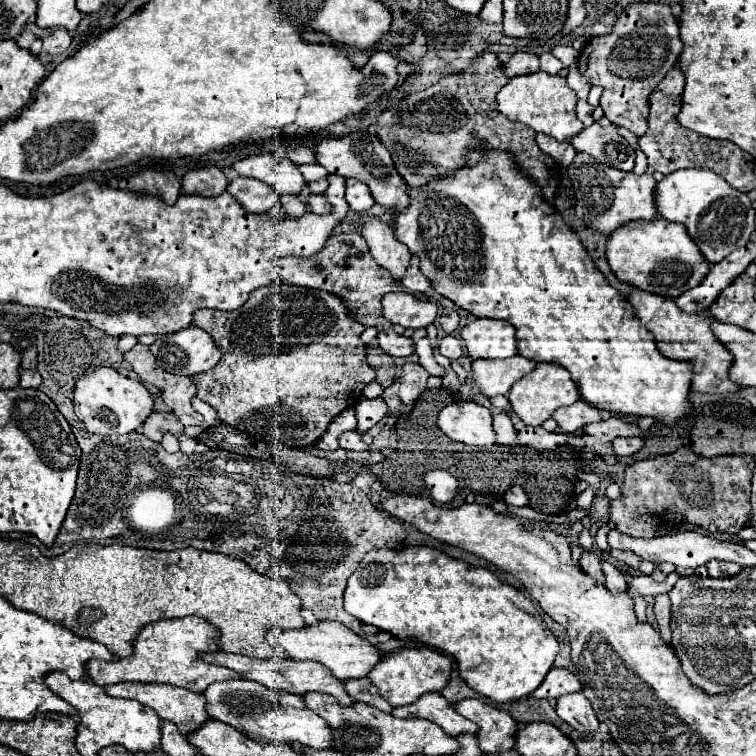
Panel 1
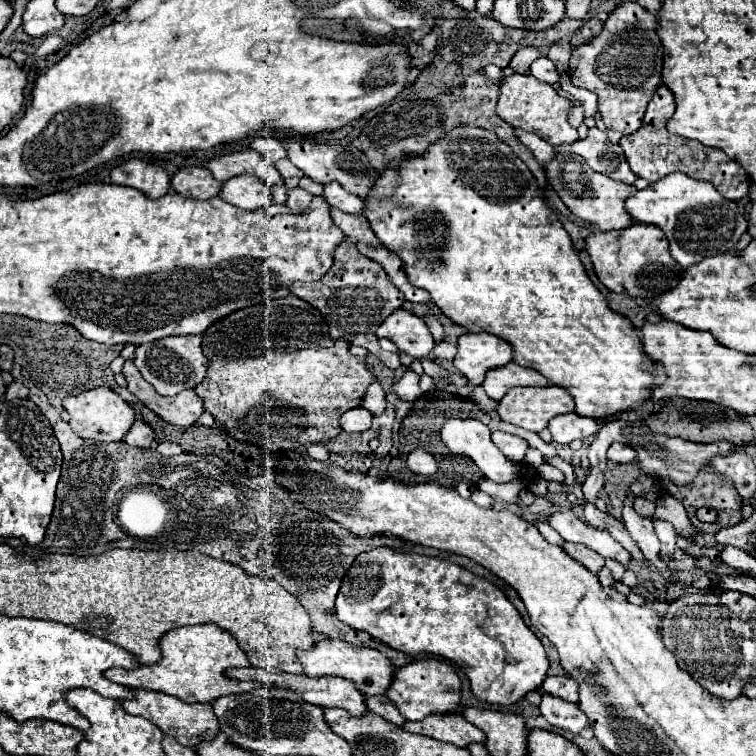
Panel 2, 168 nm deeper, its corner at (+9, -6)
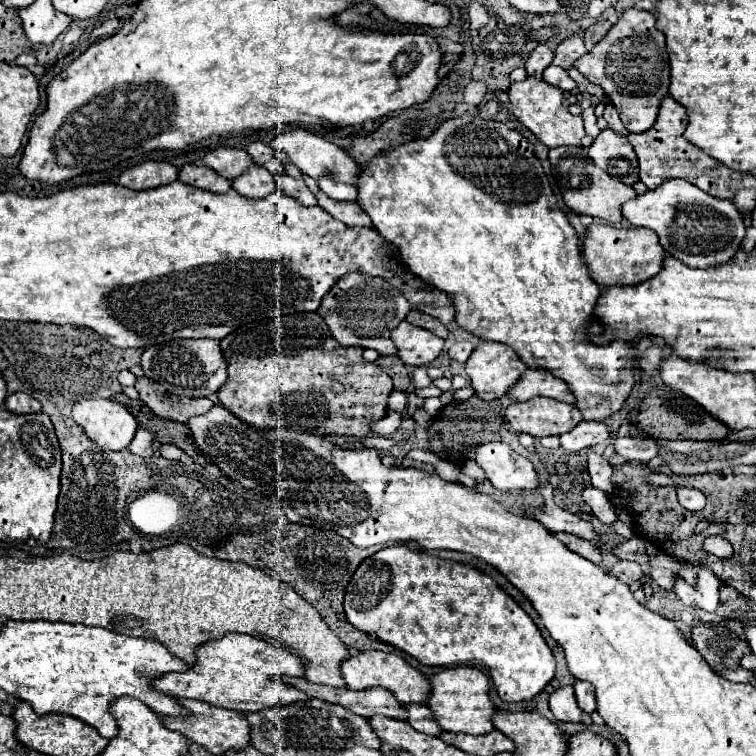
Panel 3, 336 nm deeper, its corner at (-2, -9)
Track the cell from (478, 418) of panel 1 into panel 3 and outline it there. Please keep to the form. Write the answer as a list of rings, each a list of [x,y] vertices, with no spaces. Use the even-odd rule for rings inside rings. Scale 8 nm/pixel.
[[[503,441],[479,445],[475,461],[485,471],[491,485],[501,491],[531,491],[541,485],[533,463],[517,455]]]

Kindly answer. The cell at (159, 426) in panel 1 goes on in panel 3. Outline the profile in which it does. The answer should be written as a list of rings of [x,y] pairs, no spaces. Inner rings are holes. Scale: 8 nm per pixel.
[[[139,429],[133,437],[133,441],[129,443],[129,451],[139,457],[151,457],[155,453],[153,451],[153,435],[149,431]]]

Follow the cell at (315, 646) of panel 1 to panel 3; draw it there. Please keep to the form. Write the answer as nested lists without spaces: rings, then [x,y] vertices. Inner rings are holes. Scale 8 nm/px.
[[[363,651],[357,657],[347,659],[347,663],[343,663],[341,667],[343,677],[347,681],[347,685],[351,689],[371,689],[371,687],[385,687],[389,691],[393,691],[393,695],[403,703],[403,705],[411,705],[411,703],[427,703],[431,685],[429,679],[417,671],[415,667],[411,667],[403,657],[399,655],[391,655],[391,653],[381,653],[381,651]]]

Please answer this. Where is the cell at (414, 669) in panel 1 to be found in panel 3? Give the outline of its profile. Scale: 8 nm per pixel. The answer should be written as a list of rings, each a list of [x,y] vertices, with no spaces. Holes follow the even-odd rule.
[[[459,665],[459,667],[445,669],[437,673],[435,677],[431,677],[431,687],[433,689],[431,689],[431,697],[427,705],[433,711],[437,723],[441,723],[445,731],[485,735],[495,729],[491,719],[497,709],[489,697],[489,677],[481,669],[471,667],[471,665]]]

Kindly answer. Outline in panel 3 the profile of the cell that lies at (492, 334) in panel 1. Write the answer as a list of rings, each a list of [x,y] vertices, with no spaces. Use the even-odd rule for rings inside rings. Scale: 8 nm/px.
[[[481,343],[467,359],[467,375],[475,393],[485,399],[501,399],[521,379],[527,365],[503,343]]]

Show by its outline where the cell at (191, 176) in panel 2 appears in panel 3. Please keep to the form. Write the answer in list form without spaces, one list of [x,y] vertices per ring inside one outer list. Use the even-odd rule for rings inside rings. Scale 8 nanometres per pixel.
[[[183,165],[183,169],[179,171],[179,181],[213,193],[225,193],[227,189],[231,189],[229,179],[223,179],[221,175],[203,165]]]

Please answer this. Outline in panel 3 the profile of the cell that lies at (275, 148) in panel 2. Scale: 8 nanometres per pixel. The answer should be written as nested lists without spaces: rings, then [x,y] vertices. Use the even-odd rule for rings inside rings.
[[[255,141],[255,143],[249,143],[249,145],[247,145],[247,153],[251,155],[251,159],[253,159],[257,165],[265,165],[265,163],[273,157],[273,147],[271,147],[269,143]]]

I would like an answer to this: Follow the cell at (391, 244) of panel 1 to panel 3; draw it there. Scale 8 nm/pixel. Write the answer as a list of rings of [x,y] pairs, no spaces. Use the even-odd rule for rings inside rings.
[[[319,191],[315,197],[317,197],[319,207],[323,207],[329,215],[343,221],[345,225],[349,225],[349,227],[371,227],[371,219],[365,215],[365,211],[357,203],[333,201],[323,191]]]

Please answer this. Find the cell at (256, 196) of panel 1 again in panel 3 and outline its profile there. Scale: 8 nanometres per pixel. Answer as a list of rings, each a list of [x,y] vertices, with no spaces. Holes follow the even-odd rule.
[[[251,165],[243,175],[233,179],[233,189],[245,197],[259,199],[273,193],[277,187],[273,175],[265,167]]]

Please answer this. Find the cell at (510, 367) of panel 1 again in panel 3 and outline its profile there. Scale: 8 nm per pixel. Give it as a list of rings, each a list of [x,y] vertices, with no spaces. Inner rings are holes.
[[[527,369],[519,383],[509,391],[509,397],[515,401],[529,401],[533,397],[549,397],[569,405],[575,405],[575,395],[563,383],[563,379],[551,375],[543,369]]]

